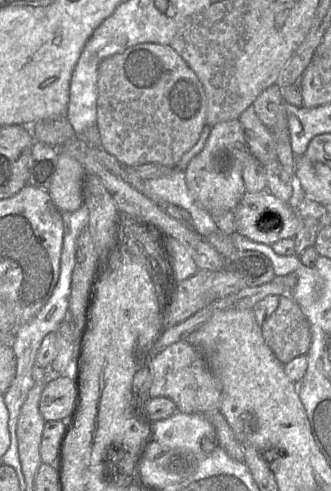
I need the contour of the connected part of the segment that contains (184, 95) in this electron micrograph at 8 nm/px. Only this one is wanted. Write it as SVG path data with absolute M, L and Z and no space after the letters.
M156 43L137 44L128 48L123 53L104 59L99 65L97 127L100 134L101 146L122 165L133 167L147 163L155 163L169 168L175 168L182 156L189 151L200 138L203 127L206 125L206 111L207 97L202 83L181 56L169 45L160 45Z

